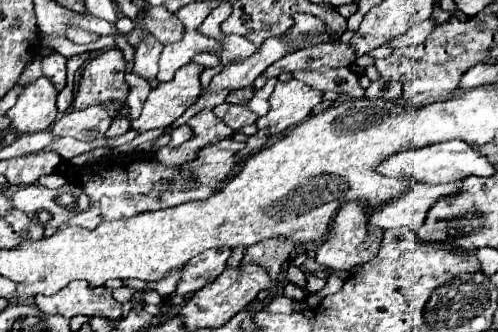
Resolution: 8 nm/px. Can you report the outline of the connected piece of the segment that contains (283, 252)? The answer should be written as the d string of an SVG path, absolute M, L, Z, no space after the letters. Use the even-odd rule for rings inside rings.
M264 240L264 244L254 244L246 250L242 266L256 264L268 272L270 278L278 278L282 264L286 262L294 244L290 240Z

